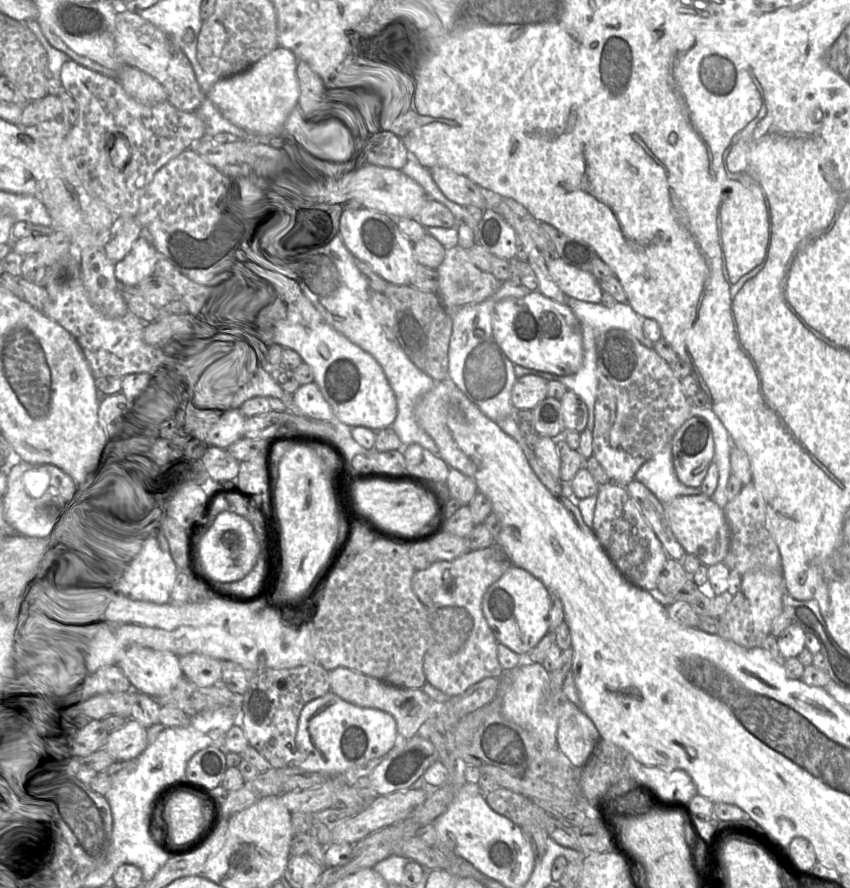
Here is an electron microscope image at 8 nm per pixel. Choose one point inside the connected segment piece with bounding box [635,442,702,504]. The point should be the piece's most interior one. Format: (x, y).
(658, 474)

